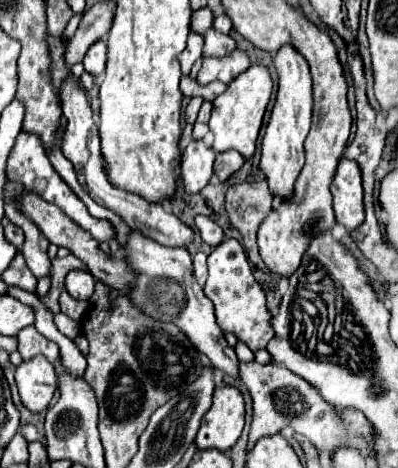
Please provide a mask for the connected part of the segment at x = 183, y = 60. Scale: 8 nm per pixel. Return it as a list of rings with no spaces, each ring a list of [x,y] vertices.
[[[191,33],[185,51],[179,55],[179,63],[181,63],[181,73],[183,75],[189,75],[193,63],[201,57],[201,49],[203,49],[203,35]]]

